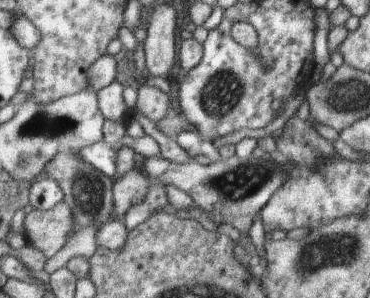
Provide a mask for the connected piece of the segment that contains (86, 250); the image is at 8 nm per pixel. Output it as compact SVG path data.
M89 226L72 233L66 243L56 252L56 255L47 259L44 271L48 275L52 275L66 267L67 263L76 256L89 260L96 251L95 229L95 226Z

